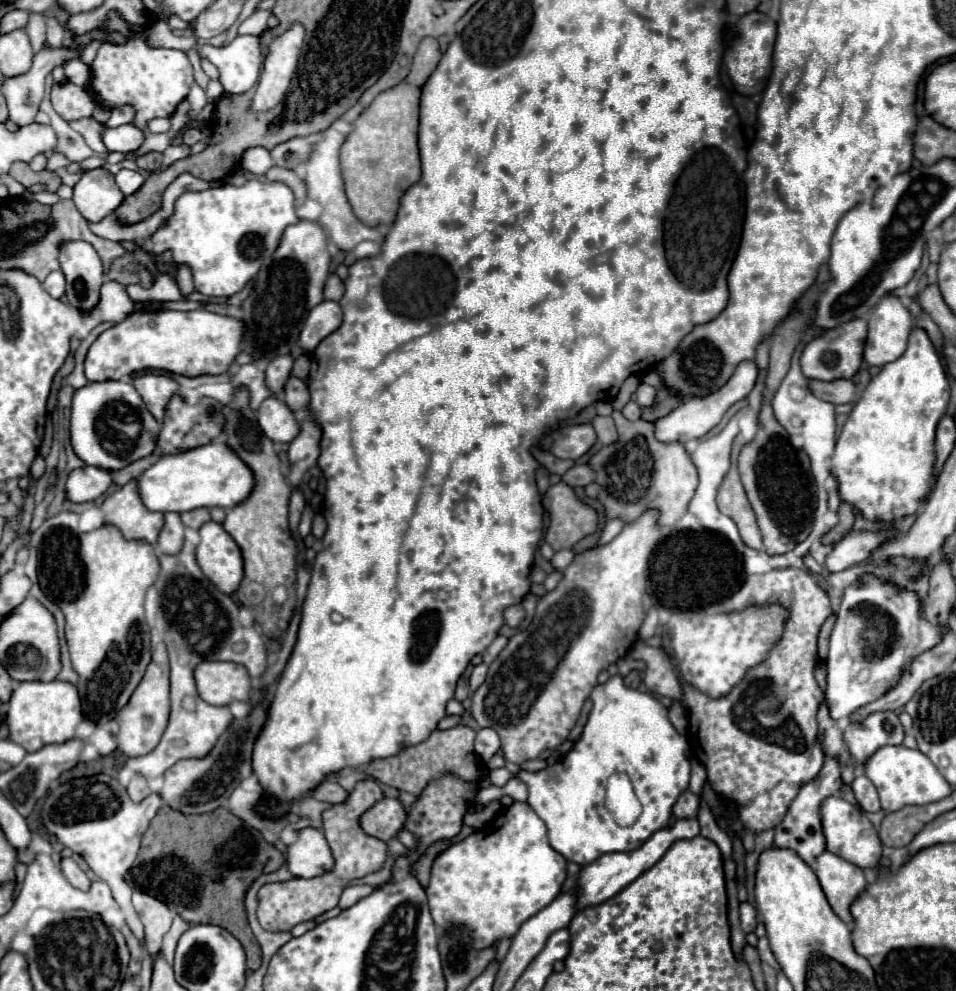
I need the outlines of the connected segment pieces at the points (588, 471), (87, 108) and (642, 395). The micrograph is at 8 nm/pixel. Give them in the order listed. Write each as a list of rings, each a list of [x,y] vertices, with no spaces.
[[[589,463],[587,465],[575,465],[563,475],[563,481],[571,487],[585,487],[585,485],[595,481],[595,471],[591,469]]]
[[[73,83],[55,85],[51,91],[51,103],[53,103],[53,109],[65,121],[77,121],[83,117],[91,117],[95,109],[95,101],[89,97],[89,93]]]
[[[641,383],[639,387],[637,387],[637,403],[641,405],[641,407],[651,407],[653,403],[655,403],[655,387],[651,387],[651,385],[645,385],[645,383]]]

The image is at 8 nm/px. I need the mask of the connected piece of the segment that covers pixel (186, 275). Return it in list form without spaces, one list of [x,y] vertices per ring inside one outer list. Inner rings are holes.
[[[183,265],[183,267],[179,267],[179,271],[177,271],[177,283],[179,283],[179,289],[181,289],[181,293],[183,295],[187,295],[187,293],[191,293],[193,291],[193,273],[191,273],[191,267],[189,265]]]

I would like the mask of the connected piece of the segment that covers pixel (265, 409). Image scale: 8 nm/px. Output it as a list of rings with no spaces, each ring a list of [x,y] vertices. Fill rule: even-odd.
[[[267,397],[257,409],[257,421],[263,433],[275,443],[291,443],[299,435],[295,415],[279,397]]]

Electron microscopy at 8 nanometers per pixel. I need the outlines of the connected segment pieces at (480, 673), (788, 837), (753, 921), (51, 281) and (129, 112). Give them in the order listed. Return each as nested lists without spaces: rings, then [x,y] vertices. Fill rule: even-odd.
[[[479,663],[473,673],[471,673],[471,679],[469,679],[469,685],[471,685],[471,691],[475,691],[487,677],[487,665],[485,663]]]
[[[827,757],[823,769],[819,771],[819,775],[805,783],[801,787],[801,791],[797,793],[797,797],[793,799],[793,803],[789,805],[789,811],[785,813],[783,821],[775,827],[775,843],[777,847],[789,847],[793,851],[799,853],[799,857],[805,863],[813,863],[813,859],[825,851],[825,837],[823,837],[823,829],[821,829],[821,819],[819,819],[819,805],[825,797],[829,795],[839,795],[843,781],[841,781],[841,769],[839,769],[839,759],[835,757]]]
[[[745,901],[745,903],[739,903],[739,915],[741,915],[741,929],[745,931],[745,933],[753,933],[757,926],[757,909],[749,903],[749,901]]]
[[[61,271],[51,273],[51,275],[43,281],[43,287],[45,287],[45,291],[47,291],[51,297],[61,299],[63,293],[65,293],[65,277],[63,277],[63,273],[61,273]]]
[[[125,105],[125,107],[117,107],[117,109],[113,109],[109,121],[103,123],[103,127],[113,129],[113,127],[119,127],[119,125],[125,125],[125,123],[131,123],[131,121],[133,121],[133,107]]]

